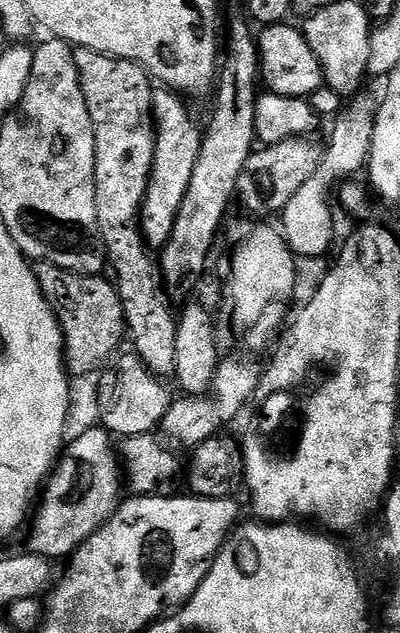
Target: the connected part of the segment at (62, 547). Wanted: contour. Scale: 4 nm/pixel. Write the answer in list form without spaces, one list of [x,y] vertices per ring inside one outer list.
[[[94,426],[64,446],[53,474],[42,488],[30,524],[30,550],[46,559],[66,560],[74,555],[86,539],[93,537],[93,533],[97,533],[97,529],[101,529],[101,525],[113,517],[124,494],[125,475],[116,448],[115,451],[111,448],[112,436],[106,427]]]

